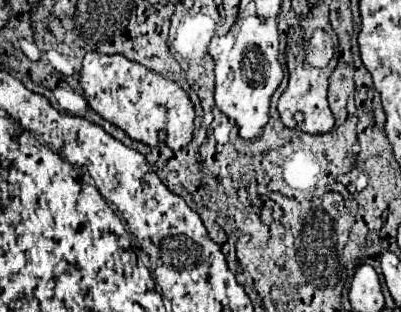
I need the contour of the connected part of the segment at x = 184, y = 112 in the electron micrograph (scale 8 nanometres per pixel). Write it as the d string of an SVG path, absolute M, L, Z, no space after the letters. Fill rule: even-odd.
M92 51L85 55L82 65L79 83L89 107L95 109L101 117L109 119L131 139L145 145L167 145L173 151L189 145L193 137L195 107L177 83L129 59L123 59L121 65L121 55L101 55ZM127 81L131 81L131 85L127 85Z

